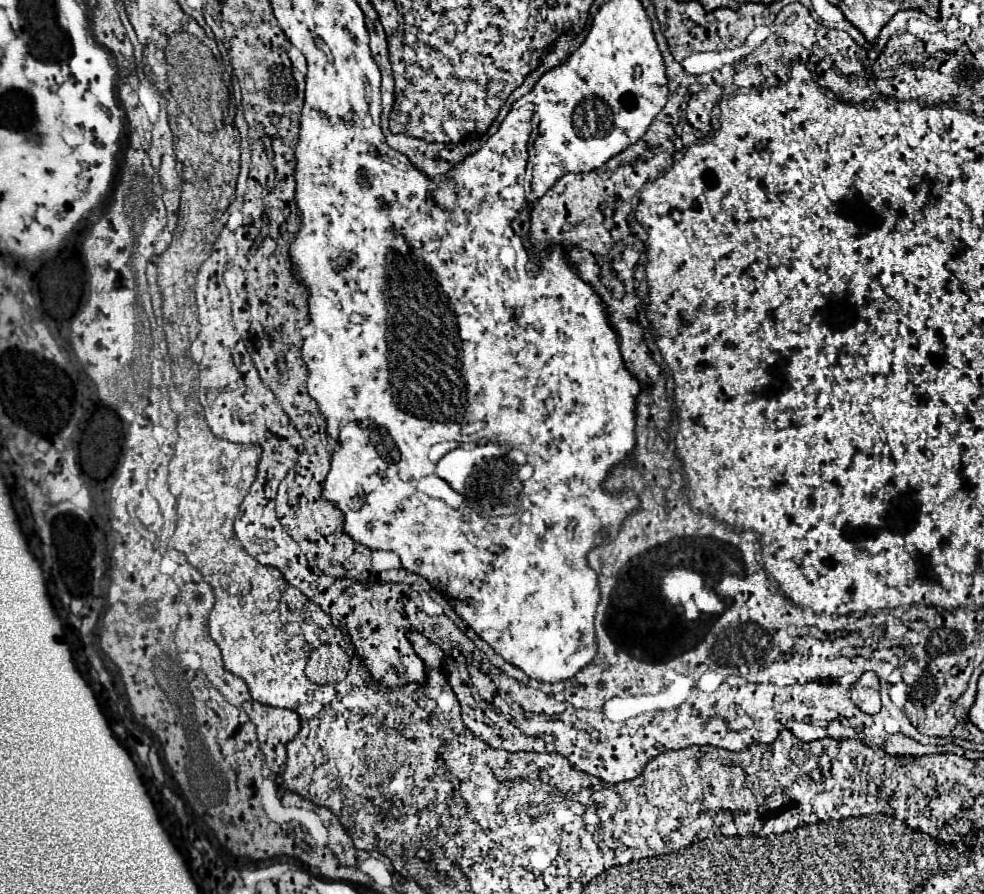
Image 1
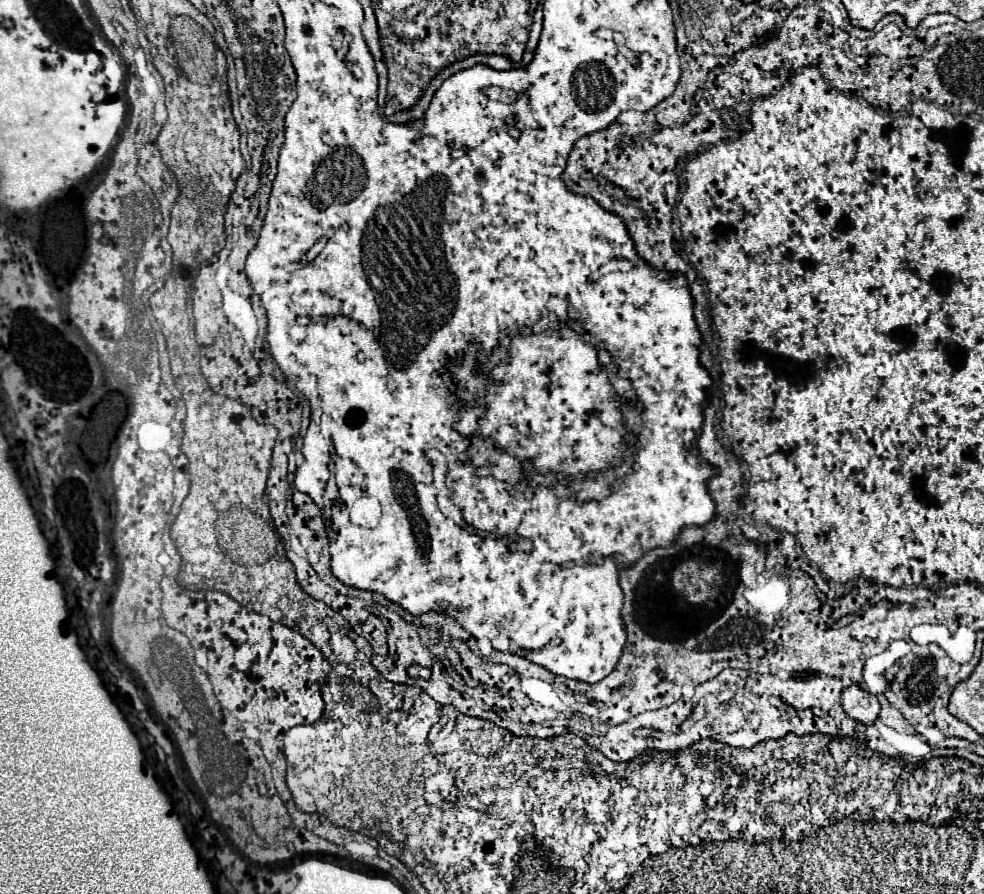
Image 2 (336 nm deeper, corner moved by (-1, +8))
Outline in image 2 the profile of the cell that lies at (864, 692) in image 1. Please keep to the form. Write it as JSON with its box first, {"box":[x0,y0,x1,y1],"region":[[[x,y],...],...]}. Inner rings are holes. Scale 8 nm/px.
{"box":[843,684,879,724],"region":[[[853,684],[851,688],[843,690],[843,710],[849,718],[861,724],[873,724],[879,716],[879,700],[875,694]]]}

